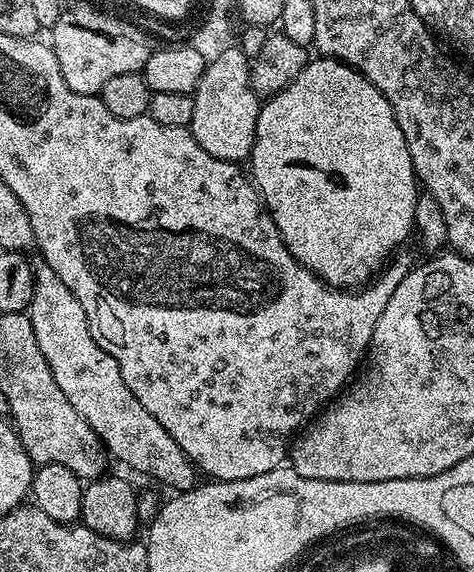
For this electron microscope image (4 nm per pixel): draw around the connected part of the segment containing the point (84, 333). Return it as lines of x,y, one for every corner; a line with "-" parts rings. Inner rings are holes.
45,263
34,265
34,294
28,312
36,331
36,343
40,343
40,351
44,351
48,367
52,367
56,387
60,387
68,403
84,415
88,427
96,431
107,454
143,472
151,482
167,485
170,491
194,488
194,464
184,451
180,451
180,447
176,447
172,435
168,435
168,431
164,431
164,427
160,427
160,423
140,407
140,399
128,391
128,383
124,383
116,359
112,359
112,355
104,352
100,343
92,339
88,315
84,307
80,307
80,299
60,283
60,275

